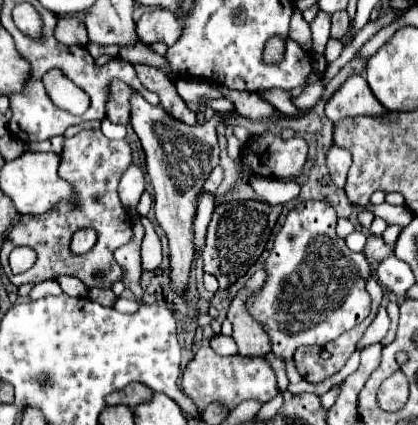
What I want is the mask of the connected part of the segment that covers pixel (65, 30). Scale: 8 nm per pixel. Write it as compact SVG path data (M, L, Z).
M61 19L55 25L55 39L63 41L67 45L87 45L87 31L85 25L81 25L77 19Z

